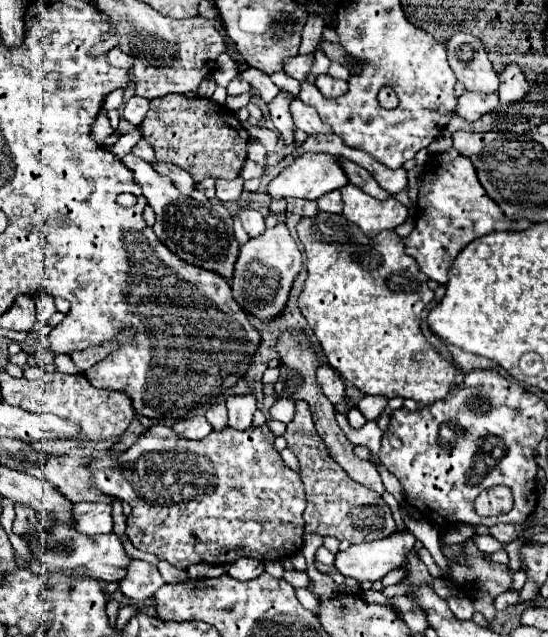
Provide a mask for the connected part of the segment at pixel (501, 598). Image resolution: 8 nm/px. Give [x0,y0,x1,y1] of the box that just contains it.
[494,591,519,611]

